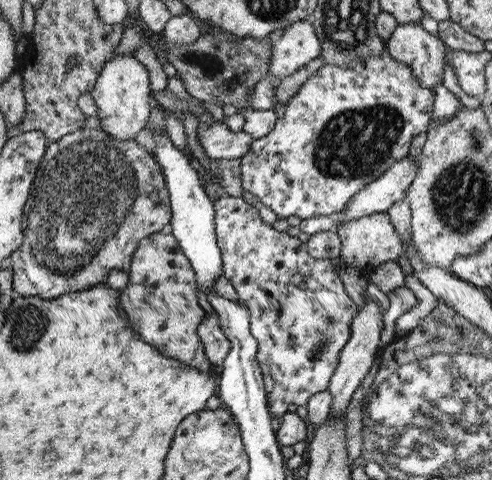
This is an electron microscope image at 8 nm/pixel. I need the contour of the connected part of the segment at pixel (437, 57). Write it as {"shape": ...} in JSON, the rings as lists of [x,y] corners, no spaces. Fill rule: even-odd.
{"shape":[[[416,23],[397,24],[384,44],[389,55],[408,66],[417,85],[432,89],[441,83],[445,46]]]}

